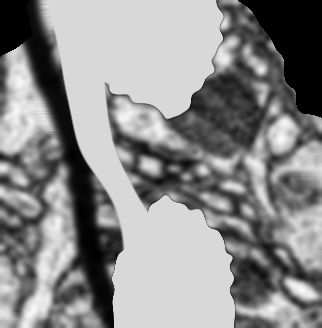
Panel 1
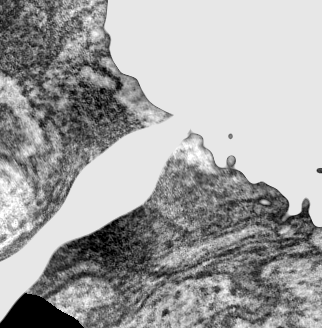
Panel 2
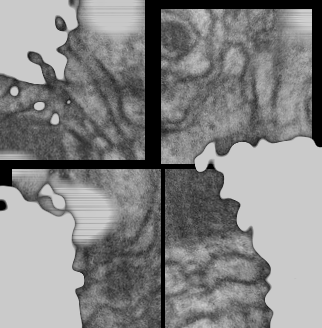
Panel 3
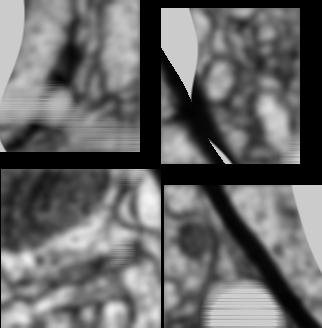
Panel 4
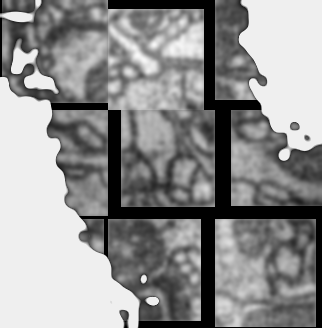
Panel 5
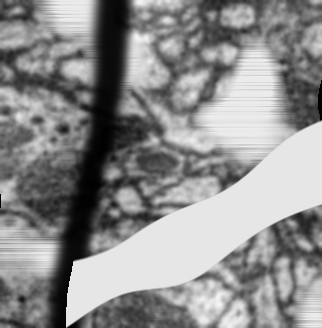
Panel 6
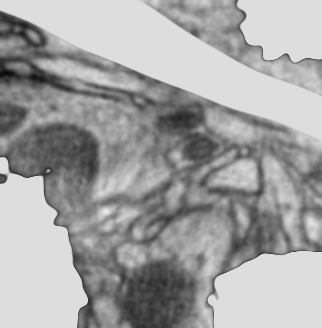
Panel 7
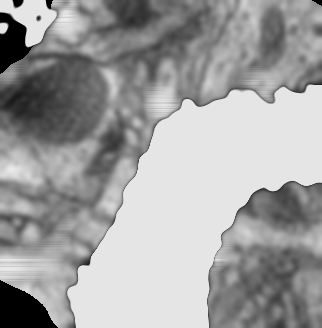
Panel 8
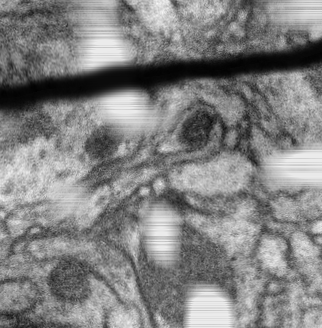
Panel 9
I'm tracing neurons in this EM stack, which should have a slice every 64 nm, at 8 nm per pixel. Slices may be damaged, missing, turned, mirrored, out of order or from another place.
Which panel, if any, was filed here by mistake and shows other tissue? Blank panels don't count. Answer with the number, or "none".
2

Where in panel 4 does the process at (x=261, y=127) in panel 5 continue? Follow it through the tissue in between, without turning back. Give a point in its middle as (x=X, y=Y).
(x=220, y=73)

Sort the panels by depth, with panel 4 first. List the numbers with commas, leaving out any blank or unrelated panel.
4, 3, 9, 8, 1, 6, 7, 5

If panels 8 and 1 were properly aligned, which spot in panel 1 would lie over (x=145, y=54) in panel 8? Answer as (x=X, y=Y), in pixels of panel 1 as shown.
(x=252, y=194)

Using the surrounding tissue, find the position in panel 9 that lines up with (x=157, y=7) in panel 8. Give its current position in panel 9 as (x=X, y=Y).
(x=58, y=256)

